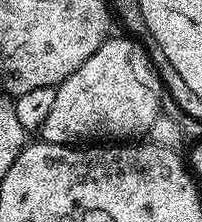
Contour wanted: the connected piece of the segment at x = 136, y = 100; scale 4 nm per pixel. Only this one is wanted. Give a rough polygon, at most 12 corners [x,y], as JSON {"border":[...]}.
{"border":[[110,37],[56,86],[46,143],[133,141],[162,114],[145,47]]}

